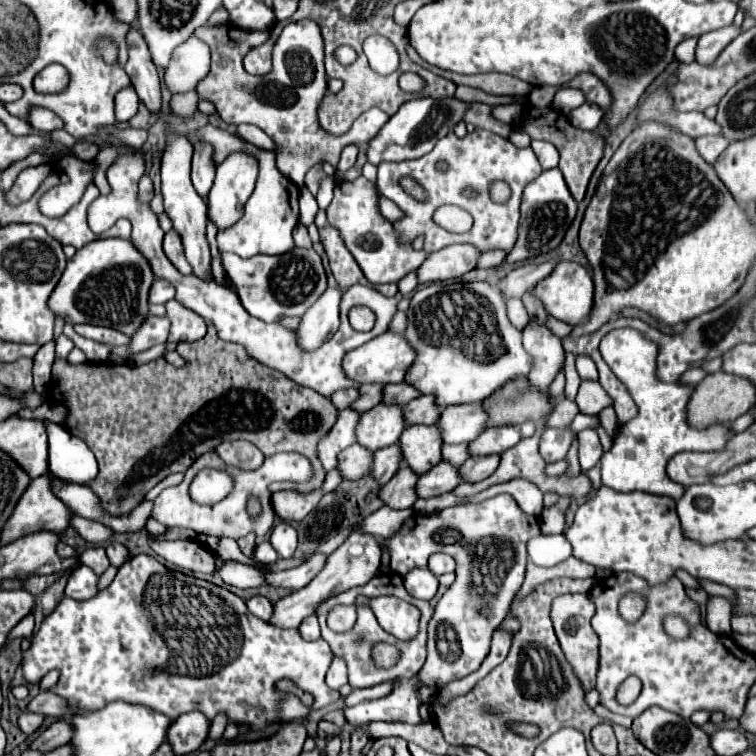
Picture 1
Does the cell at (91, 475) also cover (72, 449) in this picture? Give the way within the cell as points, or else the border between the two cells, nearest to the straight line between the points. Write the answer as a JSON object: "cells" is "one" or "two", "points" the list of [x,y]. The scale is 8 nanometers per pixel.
{"cells":"one","points":[[79,464]]}

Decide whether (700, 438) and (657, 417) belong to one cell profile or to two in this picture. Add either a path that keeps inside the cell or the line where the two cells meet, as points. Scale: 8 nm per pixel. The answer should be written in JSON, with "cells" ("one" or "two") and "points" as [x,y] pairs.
{"cells":"one","points":[[681,442]]}

